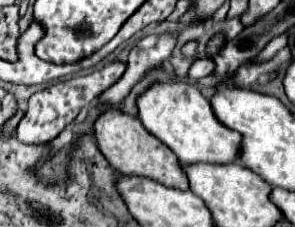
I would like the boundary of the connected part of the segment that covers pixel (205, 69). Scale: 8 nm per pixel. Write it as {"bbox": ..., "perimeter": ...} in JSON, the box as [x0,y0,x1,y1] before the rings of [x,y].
{"bbox":[188,58,214,78],"perimeter":[[[196,58],[188,70],[188,76],[190,78],[202,78],[202,76],[208,76],[212,74],[212,68],[214,68],[214,62],[210,58]]]}

